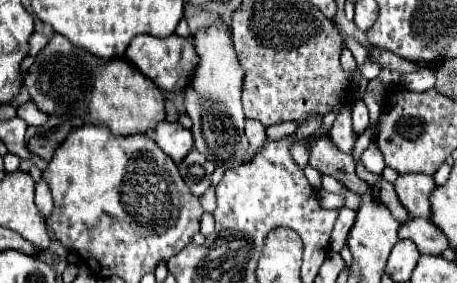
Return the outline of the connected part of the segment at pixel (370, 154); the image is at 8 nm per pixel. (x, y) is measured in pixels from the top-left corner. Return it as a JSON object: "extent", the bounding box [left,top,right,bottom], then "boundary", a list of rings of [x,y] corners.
{"extent":[362,143,384,175],"boundary":[[[370,143],[370,147],[362,153],[362,161],[364,161],[366,169],[372,171],[372,173],[376,173],[376,175],[380,175],[382,169],[384,169],[384,157],[380,155],[380,151],[376,149],[374,143]]]}

